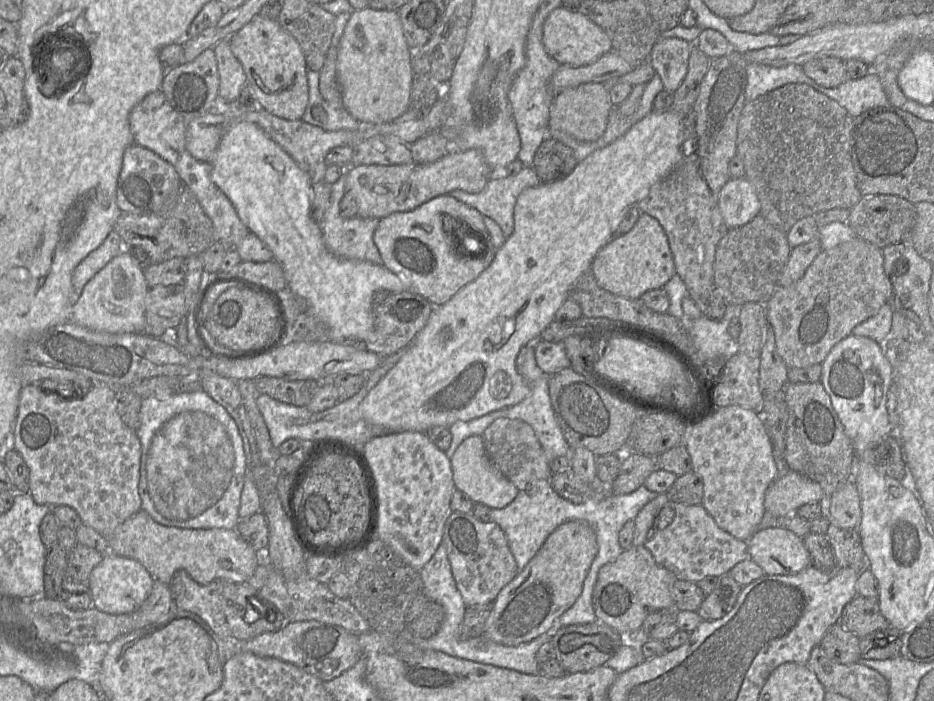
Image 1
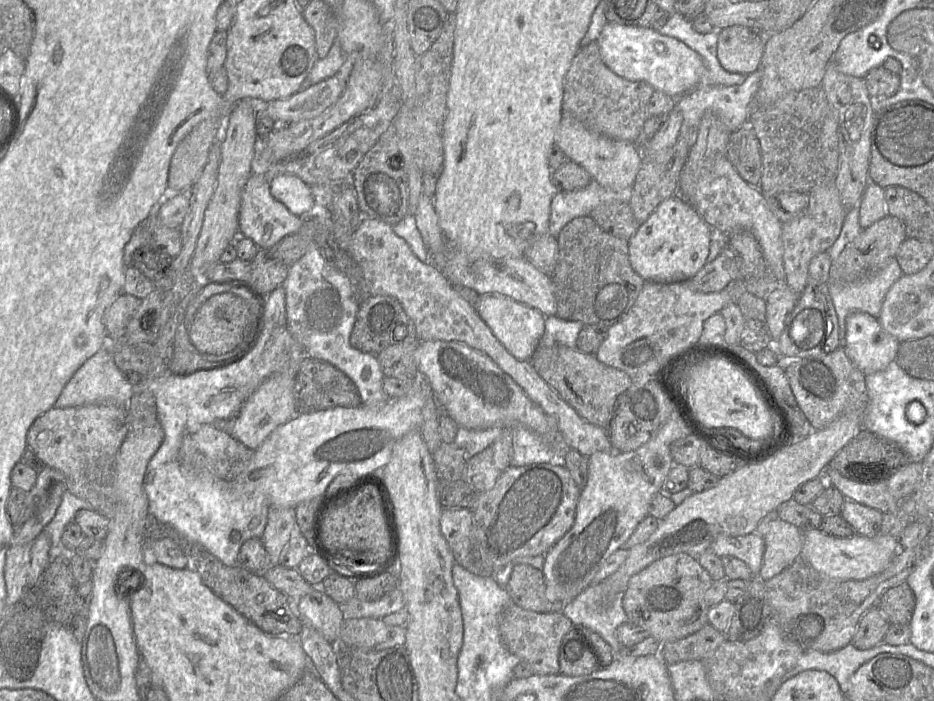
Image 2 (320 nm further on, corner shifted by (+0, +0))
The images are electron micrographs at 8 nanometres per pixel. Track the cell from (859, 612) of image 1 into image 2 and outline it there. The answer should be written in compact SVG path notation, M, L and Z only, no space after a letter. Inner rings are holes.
M903 582L884 592L876 606L890 625L909 625L916 607L915 594L910 586Z

